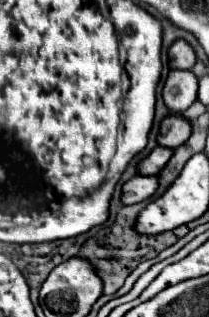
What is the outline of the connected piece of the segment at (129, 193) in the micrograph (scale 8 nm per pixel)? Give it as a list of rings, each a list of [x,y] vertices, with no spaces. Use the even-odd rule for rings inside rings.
[[[133,176],[121,188],[121,204],[137,204],[151,198],[157,190],[155,176]]]

